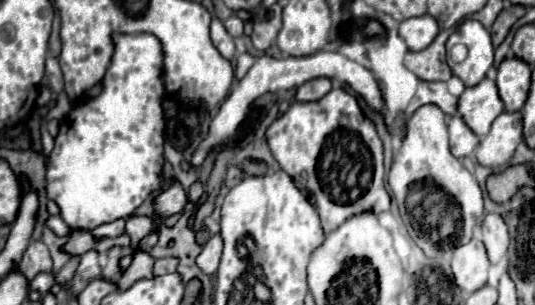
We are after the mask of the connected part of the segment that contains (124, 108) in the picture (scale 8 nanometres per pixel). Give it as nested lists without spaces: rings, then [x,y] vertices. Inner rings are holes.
[[[112,34],[114,54],[102,78],[102,92],[76,106],[60,124],[54,150],[46,162],[46,196],[60,208],[62,220],[72,230],[94,230],[102,224],[130,218],[152,194],[164,188],[164,54],[154,34]]]

